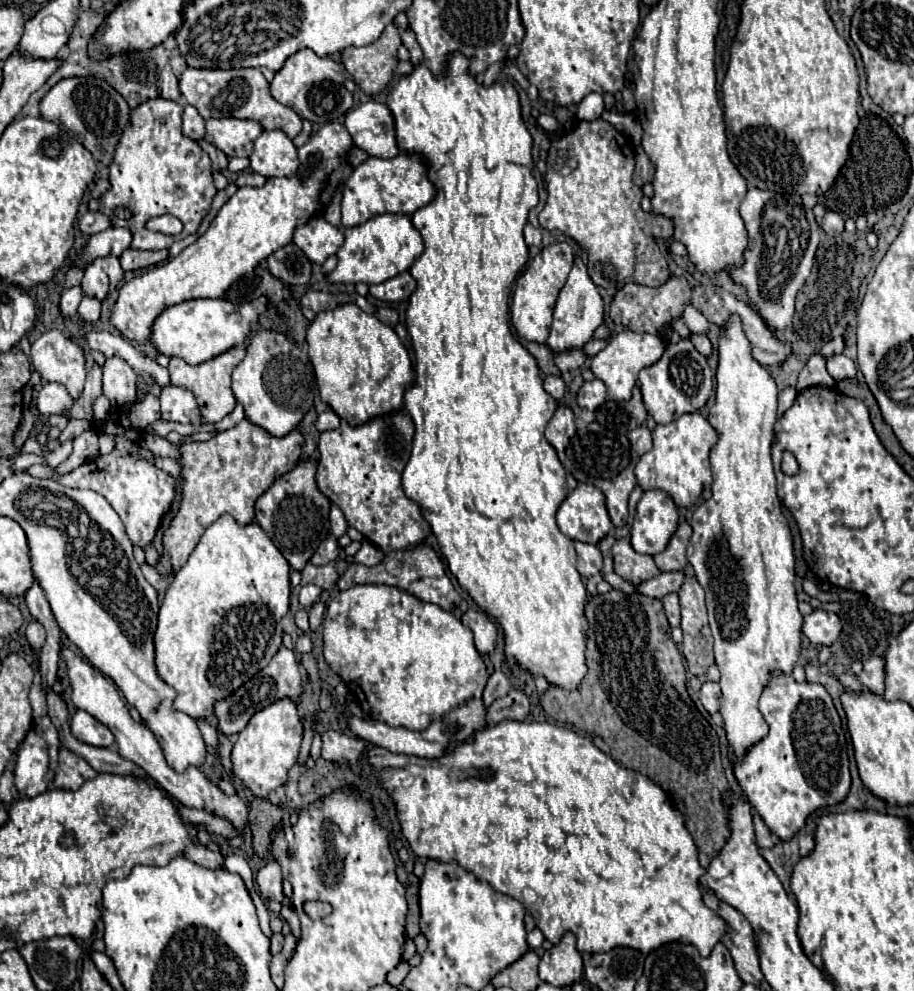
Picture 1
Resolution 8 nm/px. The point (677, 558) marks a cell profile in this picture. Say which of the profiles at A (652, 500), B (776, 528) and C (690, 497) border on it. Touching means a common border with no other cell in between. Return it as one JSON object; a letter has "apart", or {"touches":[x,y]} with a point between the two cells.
{"A":{"touches":[669,539]},"B":{"touches":[688,541]},"C":"apart"}

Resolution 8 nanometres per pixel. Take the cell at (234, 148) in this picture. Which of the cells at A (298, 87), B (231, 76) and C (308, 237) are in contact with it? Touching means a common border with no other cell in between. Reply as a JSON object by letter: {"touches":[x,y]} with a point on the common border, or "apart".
{"A":"apart","B":{"touches":[237,118]},"C":"apart"}

